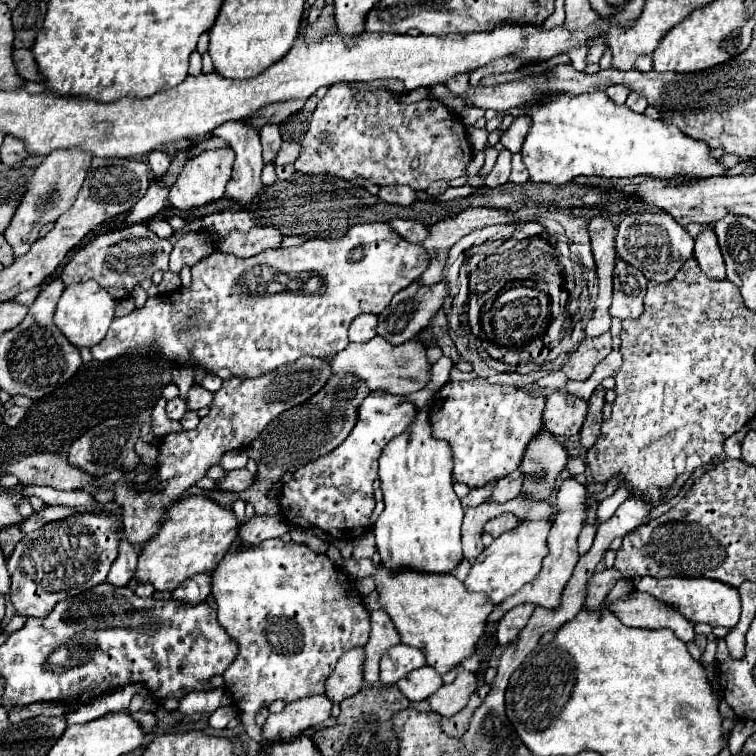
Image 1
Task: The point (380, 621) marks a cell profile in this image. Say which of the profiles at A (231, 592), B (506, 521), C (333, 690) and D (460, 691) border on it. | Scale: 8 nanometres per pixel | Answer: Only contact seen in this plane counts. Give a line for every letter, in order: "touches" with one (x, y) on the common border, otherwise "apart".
A: touches (369, 629)
B: apart
C: touches (361, 666)
D: apart

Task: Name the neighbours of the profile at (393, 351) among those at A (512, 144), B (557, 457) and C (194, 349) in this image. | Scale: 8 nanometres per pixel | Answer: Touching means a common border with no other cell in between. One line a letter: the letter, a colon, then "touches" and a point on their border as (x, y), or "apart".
A: apart
B: apart
C: touches (343, 348)

